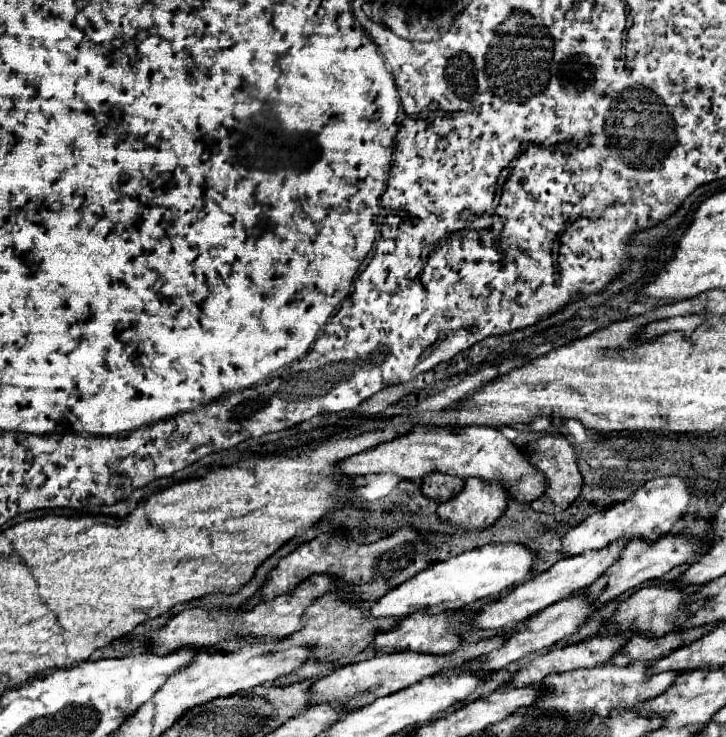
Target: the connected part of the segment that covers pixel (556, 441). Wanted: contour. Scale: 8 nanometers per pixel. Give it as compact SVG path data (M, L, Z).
M540 436L540 440L530 442L524 448L524 454L546 476L546 484L548 484L546 494L542 498L538 498L536 504L530 504L530 508L534 508L538 512L544 512L544 514L564 512L582 492L582 474L576 466L574 448L562 436Z

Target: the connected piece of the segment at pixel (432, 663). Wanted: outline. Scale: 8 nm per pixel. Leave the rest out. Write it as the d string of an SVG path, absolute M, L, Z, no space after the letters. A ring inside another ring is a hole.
M494 636L488 640L480 640L478 644L472 646L464 646L452 654L446 656L430 656L430 654L376 654L370 660L358 662L358 664L350 664L344 668L334 670L328 676L318 678L312 684L312 694L310 694L310 704L320 704L320 702L336 702L340 706L344 706L344 710L352 712L358 710L362 706L372 704L376 698L380 696L388 696L394 694L402 688L408 688L416 682L420 682L426 676L436 676L438 672L442 672L444 668L452 668L452 666L462 666L482 654L488 654L496 648L500 648L504 644L502 636Z

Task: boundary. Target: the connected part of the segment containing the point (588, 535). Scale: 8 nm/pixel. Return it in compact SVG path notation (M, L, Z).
M678 476L654 478L654 480L646 482L642 488L638 488L628 500L618 502L602 512L596 512L596 514L588 516L584 522L580 522L578 526L570 528L566 532L566 536L562 538L560 552L564 556L578 556L580 552L584 552L588 548L602 550L612 542L618 542L618 540L628 542L634 538L654 542L662 534L668 534L672 524L676 524L684 516L684 512L690 504L690 498L692 498L692 494L682 478L678 478Z

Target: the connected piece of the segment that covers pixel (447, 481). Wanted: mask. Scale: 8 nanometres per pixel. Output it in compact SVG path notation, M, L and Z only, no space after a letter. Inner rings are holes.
M428 474L422 480L422 492L436 502L446 502L464 488L464 480L448 474Z

